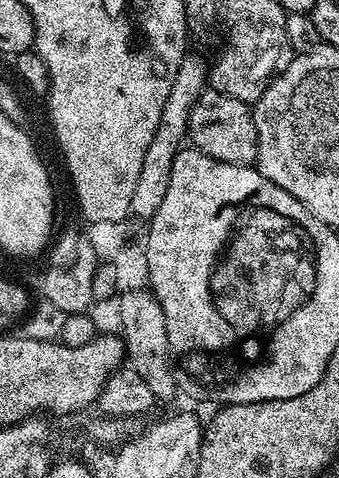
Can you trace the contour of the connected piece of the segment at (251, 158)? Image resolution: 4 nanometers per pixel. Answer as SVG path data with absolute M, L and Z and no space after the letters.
M205 89L190 109L187 138L191 146L202 154L223 163L247 167L256 161L256 126L252 120L252 107L234 97Z

